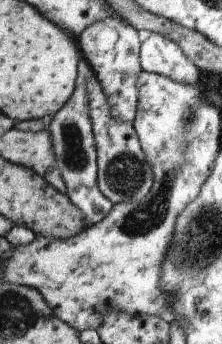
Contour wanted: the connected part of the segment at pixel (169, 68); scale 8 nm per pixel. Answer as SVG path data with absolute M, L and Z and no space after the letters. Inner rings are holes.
M154 32L146 34L142 62L144 71L159 73L180 83L200 86L202 71L166 35Z

